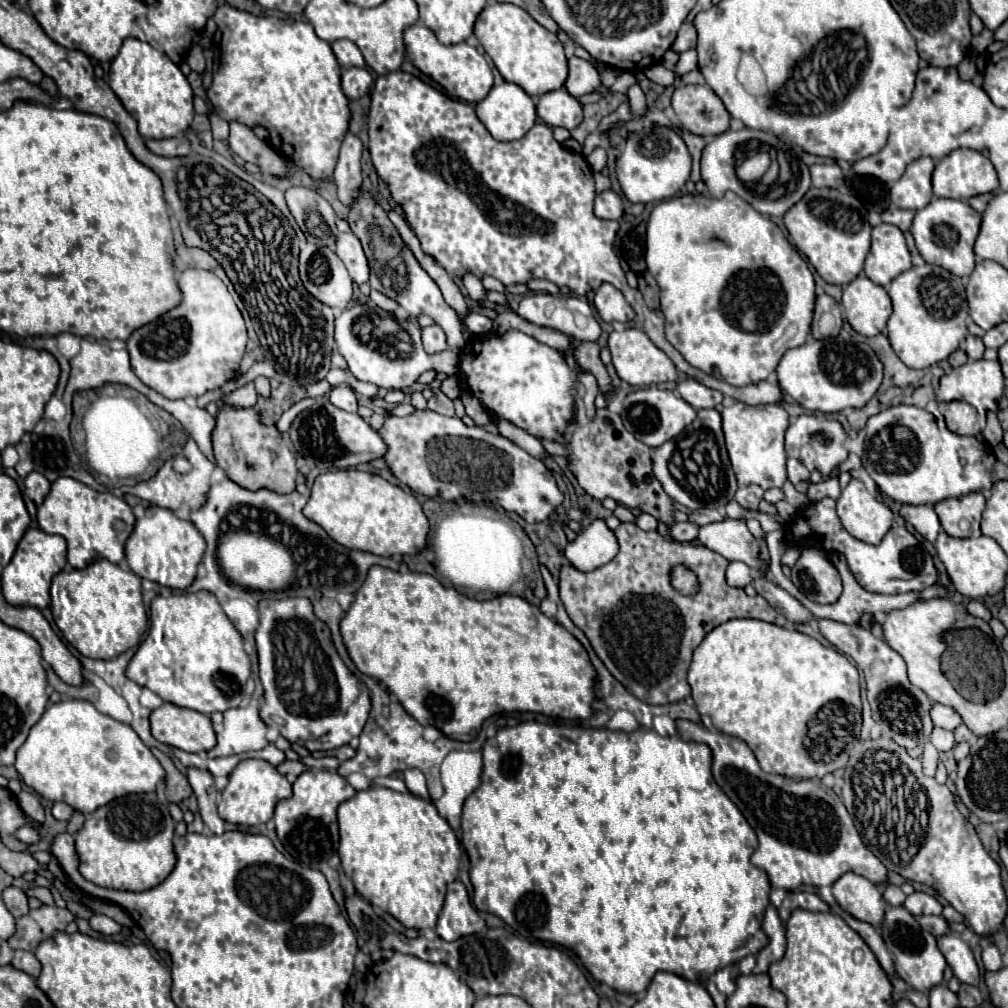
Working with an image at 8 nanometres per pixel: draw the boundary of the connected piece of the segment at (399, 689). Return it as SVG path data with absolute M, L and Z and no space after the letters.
M376 565L376 567L368 569L368 579L362 583L360 591L354 593L354 601L352 601L348 613L344 613L344 617L340 621L340 633L344 639L346 651L348 651L350 659L354 661L354 665L358 667L358 671L384 683L386 689L408 711L408 715L412 715L412 719L416 719L420 725L432 725L438 731L442 731L444 735L458 739L458 741L472 741L478 735L482 723L490 715L502 713L502 711L534 711L534 713L562 717L562 719L588 719L592 715L596 671L588 659L586 649L580 645L580 641L576 637L572 637L554 619L546 617L536 605L530 605L526 599L516 597L516 595L500 595L492 601L476 601L476 599L470 599L470 597L458 593L452 587L440 585L440 581L428 573L412 573L412 571L398 573L398 571Z

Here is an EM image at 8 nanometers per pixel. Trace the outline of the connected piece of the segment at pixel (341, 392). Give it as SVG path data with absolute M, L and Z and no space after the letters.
M338 385L336 389L332 389L330 391L330 401L332 401L332 405L336 405L336 407L340 407L344 411L350 411L350 413L358 411L356 393L348 385Z

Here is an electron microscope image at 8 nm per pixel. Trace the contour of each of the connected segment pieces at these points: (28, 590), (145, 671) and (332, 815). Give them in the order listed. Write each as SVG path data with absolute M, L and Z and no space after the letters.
M28 529L18 543L12 561L2 571L2 595L12 605L44 609L50 603L50 581L66 567L66 539L40 529Z
M210 591L172 593L170 597L156 595L150 605L150 633L130 659L126 675L168 703L210 715L214 711L228 711L240 705L242 689L250 677L250 659L244 651L242 635L236 631L228 615L222 611L218 599Z
M304 771L292 785L294 795L276 805L274 823L284 849L304 867L316 867L338 851L336 809L342 801L354 797L354 787L336 771Z

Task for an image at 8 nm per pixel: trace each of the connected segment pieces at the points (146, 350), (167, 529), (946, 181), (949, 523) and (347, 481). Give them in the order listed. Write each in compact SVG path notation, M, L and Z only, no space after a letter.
M186 269L178 277L178 287L182 291L180 305L126 339L136 377L168 399L200 397L234 379L248 341L242 313L212 271Z
M150 505L144 515L136 519L134 531L128 537L124 549L126 561L138 577L172 589L188 589L196 577L196 567L202 561L206 539L200 535L192 521L182 521L172 511Z
M956 149L936 163L934 173L932 173L932 189L934 189L936 197L970 199L974 195L996 191L998 189L998 177L996 177L996 169L990 163L990 159L984 157L980 151Z
M968 493L956 499L944 499L934 505L942 529L952 537L976 537L980 535L980 515L984 511L984 495Z
M357 468L330 469L316 477L310 499L304 507L304 515L318 523L336 543L348 547L348 549L360 549L374 555L390 557L390 555L416 555L426 547L426 535L428 535L428 519L422 511L422 505L416 501L412 493L406 493L398 485L388 483L380 475L372 475Z

